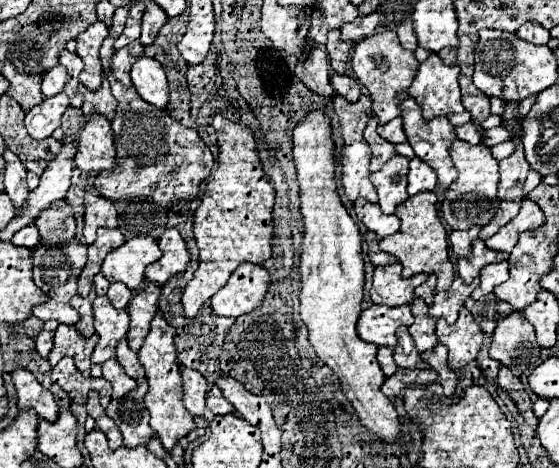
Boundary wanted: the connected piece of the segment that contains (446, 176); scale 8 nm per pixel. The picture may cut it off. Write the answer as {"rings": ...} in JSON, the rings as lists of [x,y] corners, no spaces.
{"rings":[[[406,97],[406,99],[400,103],[400,109],[402,109],[404,133],[406,133],[406,137],[408,137],[410,147],[414,149],[416,157],[420,157],[424,163],[428,163],[428,165],[436,171],[440,187],[442,187],[442,189],[448,189],[450,183],[452,183],[452,181],[456,179],[456,175],[458,175],[458,171],[456,171],[456,167],[452,165],[452,159],[450,159],[450,155],[448,155],[448,147],[450,147],[450,143],[456,139],[454,127],[450,125],[450,121],[448,121],[444,115],[440,115],[440,117],[436,117],[436,119],[432,119],[432,121],[422,119],[422,111],[420,111],[418,103],[416,103],[412,97]]]}

